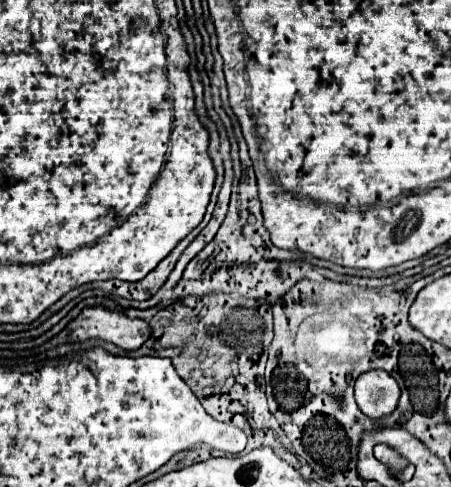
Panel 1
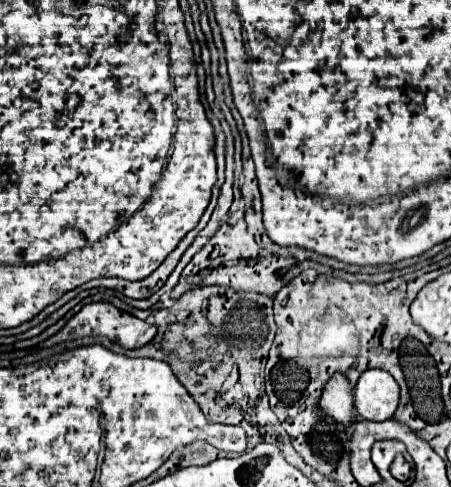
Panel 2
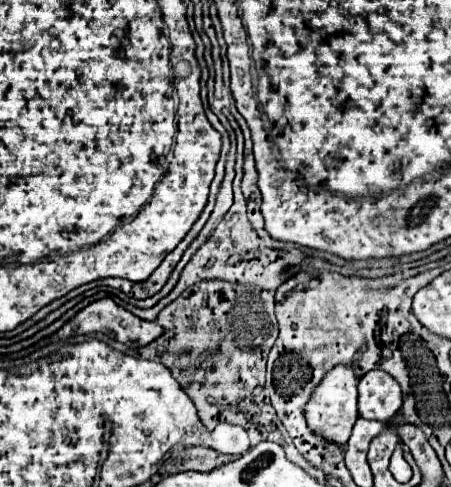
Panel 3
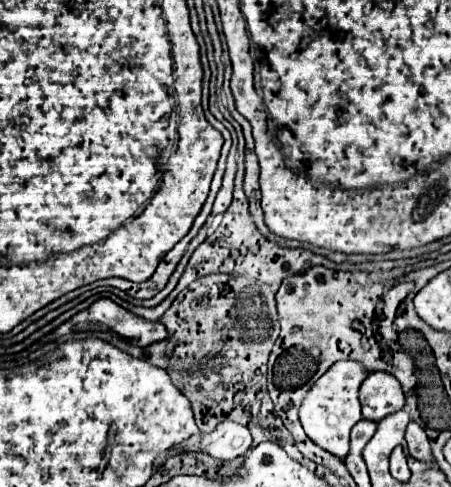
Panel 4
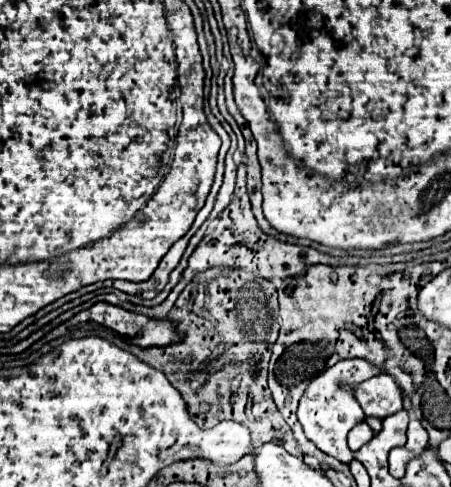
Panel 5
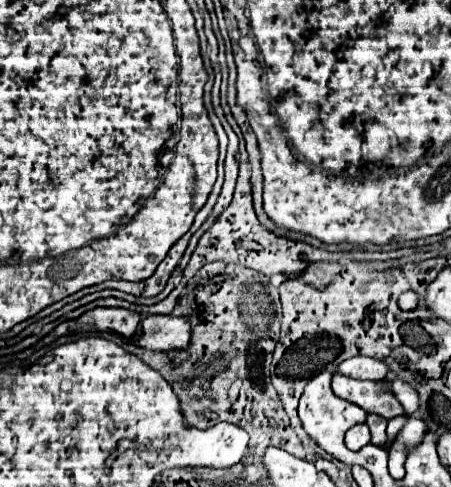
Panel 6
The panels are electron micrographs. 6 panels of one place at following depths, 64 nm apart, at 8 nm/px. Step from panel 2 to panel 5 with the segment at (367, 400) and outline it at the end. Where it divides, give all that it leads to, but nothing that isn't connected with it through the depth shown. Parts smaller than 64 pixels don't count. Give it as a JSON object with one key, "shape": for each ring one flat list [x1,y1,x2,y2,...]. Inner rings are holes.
{"shape":[[386,372,376,374,370,380,358,384,354,390,354,396,362,406,366,414,365,421,372,428,374,435,382,427,382,420,378,418,386,418,402,410,402,390,396,384,396,380]]}

